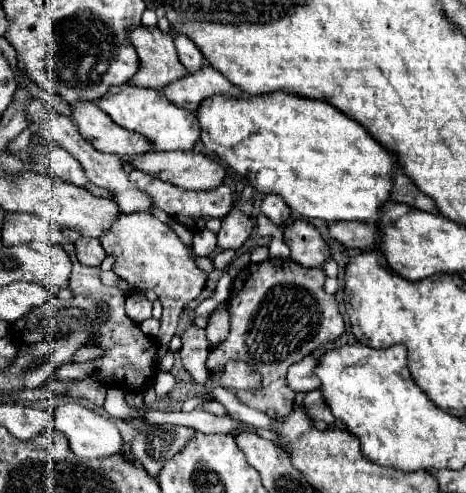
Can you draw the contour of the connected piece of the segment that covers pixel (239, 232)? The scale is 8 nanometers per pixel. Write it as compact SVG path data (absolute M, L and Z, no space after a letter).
M232 210L226 214L226 218L222 220L222 228L218 232L218 248L224 250L240 250L244 246L244 242L248 240L252 232L252 222L250 216L240 212L240 210Z

